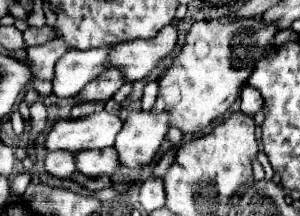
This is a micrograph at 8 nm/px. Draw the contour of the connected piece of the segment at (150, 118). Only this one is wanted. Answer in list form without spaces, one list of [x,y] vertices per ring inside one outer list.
[[[138,110],[128,116],[114,144],[124,166],[136,168],[154,160],[170,128],[168,116],[168,112],[158,114],[152,110]]]

